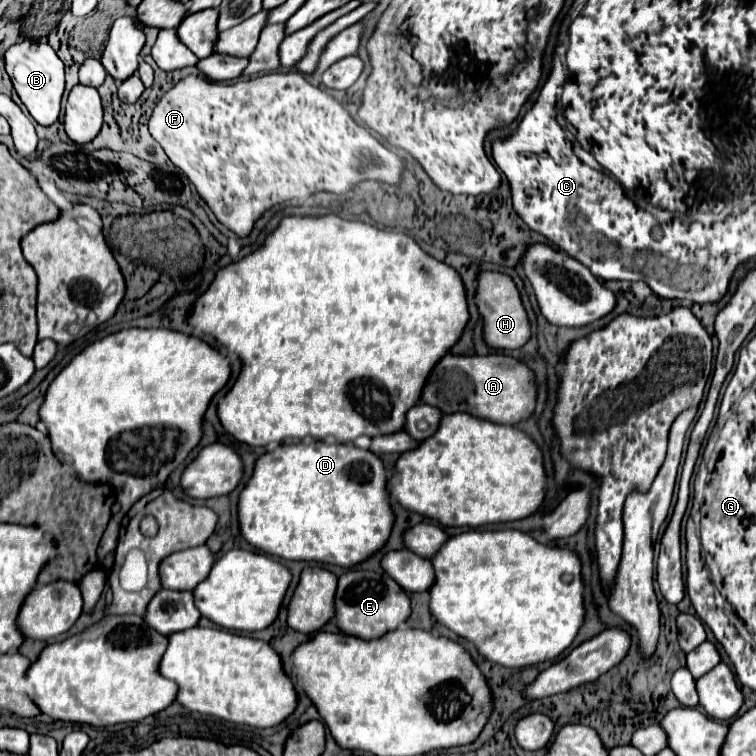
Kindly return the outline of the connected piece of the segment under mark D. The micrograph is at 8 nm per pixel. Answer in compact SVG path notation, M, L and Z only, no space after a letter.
M314 441L314 443L290 443L290 445L280 445L274 451L268 451L264 455L260 455L254 463L254 473L248 479L248 483L242 487L240 495L238 495L238 523L240 523L240 533L242 537L256 549L286 559L286 561L316 561L316 563L326 563L326 565L340 565L344 569L364 561L368 555L376 553L388 539L392 523L394 523L394 515L388 503L388 493L384 489L384 481L386 481L386 471L382 461L372 453L372 451L362 451L358 447L354 447L352 443L324 443L324 441Z

